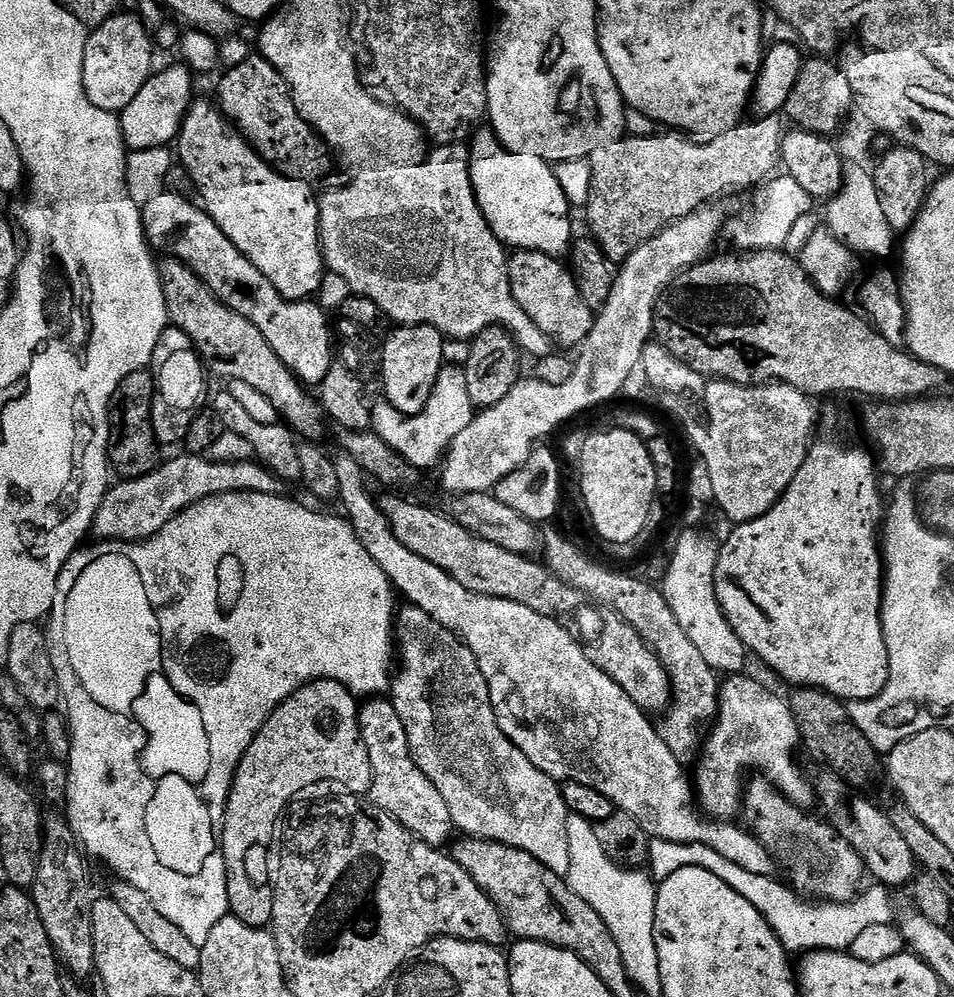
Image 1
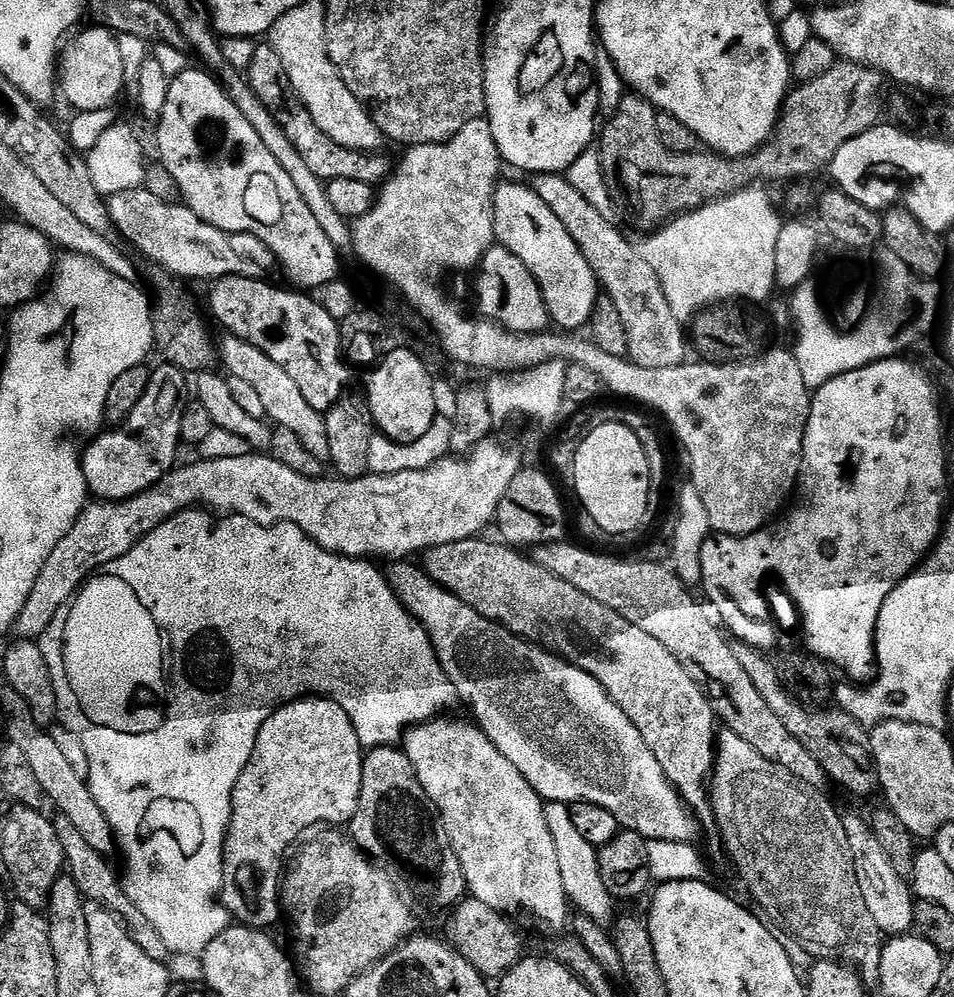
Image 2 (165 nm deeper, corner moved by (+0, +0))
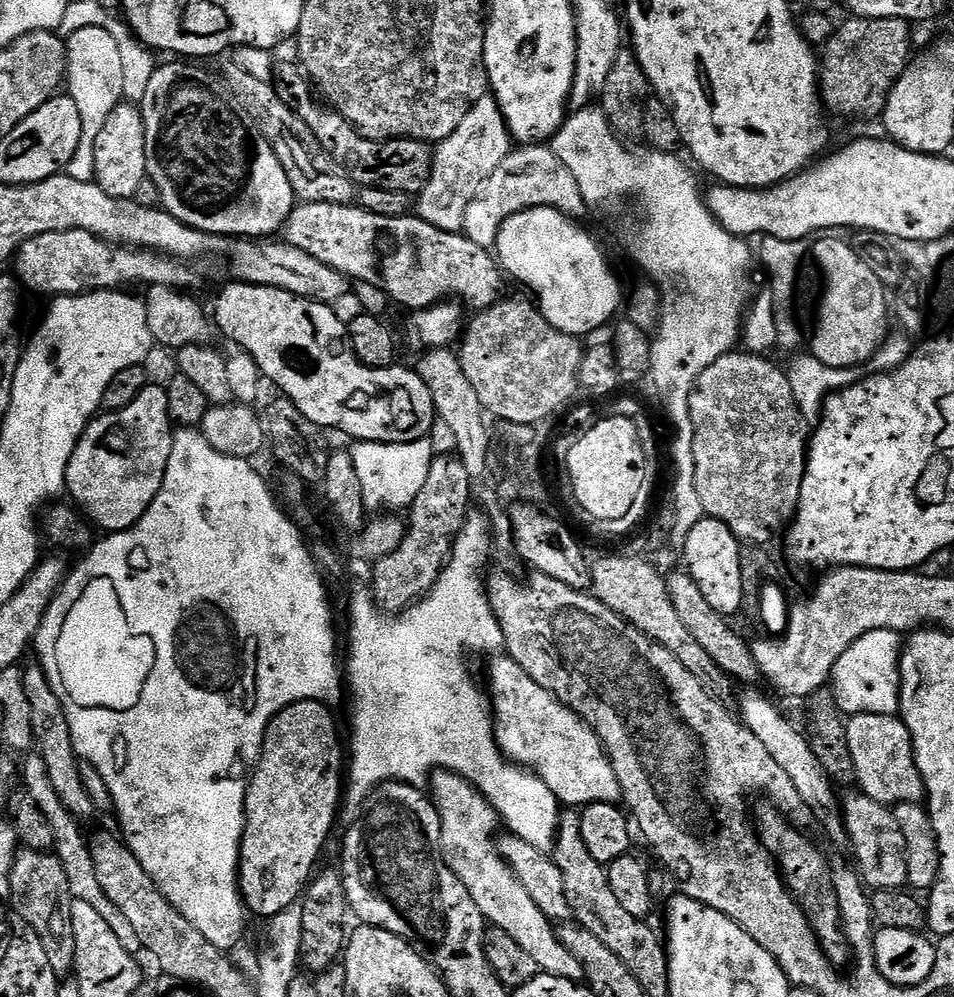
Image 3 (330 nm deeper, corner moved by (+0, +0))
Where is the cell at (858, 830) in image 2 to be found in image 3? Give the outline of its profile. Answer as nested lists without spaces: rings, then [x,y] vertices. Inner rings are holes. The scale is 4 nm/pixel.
[[[748,690],[748,693],[740,700],[740,710],[742,715],[742,723],[756,735],[758,742],[762,742],[762,746],[766,746],[766,750],[770,750],[770,754],[774,758],[774,762],[778,762],[778,766],[782,766],[782,770],[786,770],[786,774],[790,777],[790,782],[794,782],[794,788],[802,794],[813,810],[817,814],[823,814],[822,826],[828,831],[828,836],[836,844],[842,846],[848,844],[848,831],[844,829],[844,818],[838,808],[838,792],[834,787],[833,781],[829,779],[826,770],[823,769],[822,763],[815,757],[814,750],[809,744],[809,738],[803,731],[800,732],[763,696],[760,692],[752,692],[756,690]]]

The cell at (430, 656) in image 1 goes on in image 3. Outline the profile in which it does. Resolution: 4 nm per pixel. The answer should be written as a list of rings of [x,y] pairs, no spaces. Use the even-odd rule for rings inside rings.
[[[433,771],[431,788],[430,799],[440,815],[440,855],[444,857],[446,867],[456,873],[462,886],[466,886],[485,921],[491,927],[506,930],[506,934],[510,934],[510,938],[514,938],[514,942],[518,942],[518,946],[522,946],[522,950],[526,950],[526,954],[538,962],[541,973],[583,981],[582,962],[578,962],[578,958],[574,958],[574,954],[562,946],[553,922],[527,894],[525,887],[508,867],[507,860],[500,856],[494,839],[498,817],[490,802],[457,772]]]

